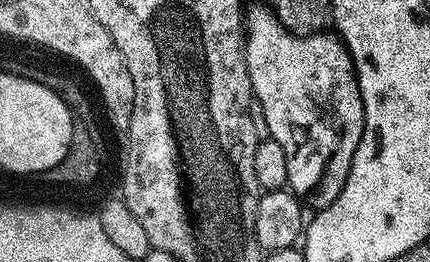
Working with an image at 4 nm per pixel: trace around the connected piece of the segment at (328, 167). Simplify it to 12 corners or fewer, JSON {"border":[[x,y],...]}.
{"border":[[249,19],[246,64],[289,191],[344,190],[366,125],[337,35]]}

